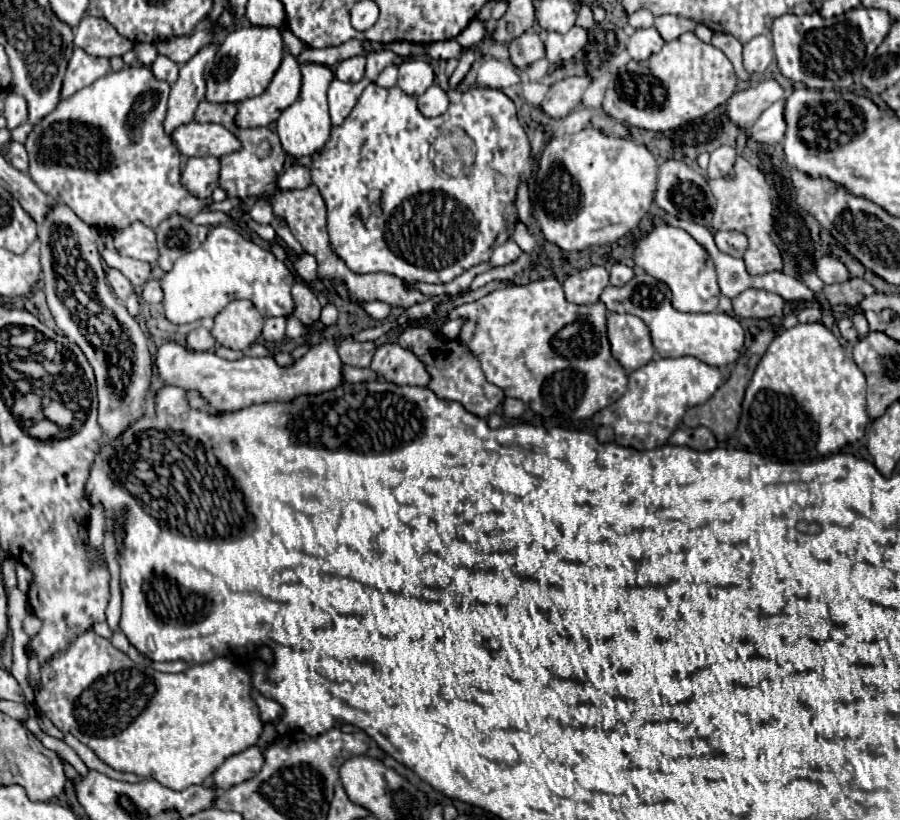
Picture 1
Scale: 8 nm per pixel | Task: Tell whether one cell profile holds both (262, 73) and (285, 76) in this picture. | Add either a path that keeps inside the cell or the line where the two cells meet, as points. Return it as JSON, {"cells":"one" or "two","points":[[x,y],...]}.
{"cells":"two","points":[[237,103],[247,98],[260,96],[265,92],[275,72],[279,69],[286,51]]}

